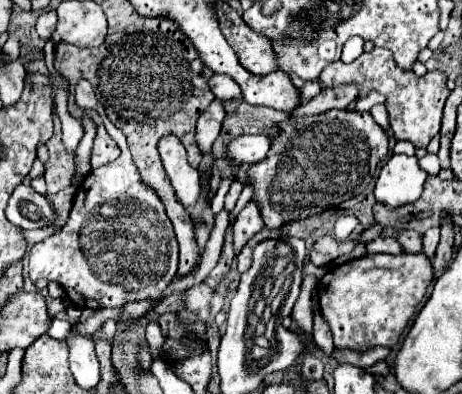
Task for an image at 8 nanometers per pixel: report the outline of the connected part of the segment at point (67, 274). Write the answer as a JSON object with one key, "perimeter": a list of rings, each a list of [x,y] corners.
{"perimeter":[[[88,81],[76,85],[76,105],[98,111],[122,153],[106,167],[92,169],[80,183],[66,229],[32,245],[30,279],[58,281],[68,299],[86,309],[122,309],[132,301],[158,303],[178,271],[178,243],[170,219],[154,191],[142,185],[124,133],[110,123]]]}

